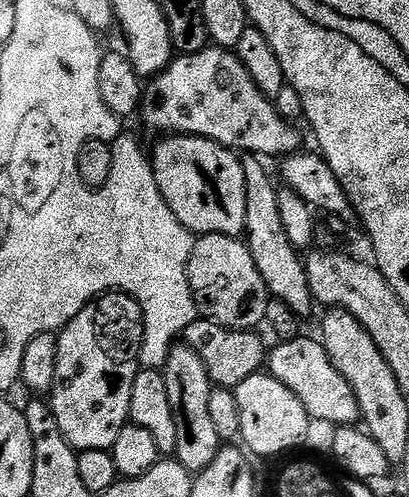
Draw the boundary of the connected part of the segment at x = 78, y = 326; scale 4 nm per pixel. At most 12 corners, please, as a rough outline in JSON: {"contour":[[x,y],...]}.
{"contour":[[93,299],[60,331],[51,405],[73,449],[130,425],[145,317]]}

